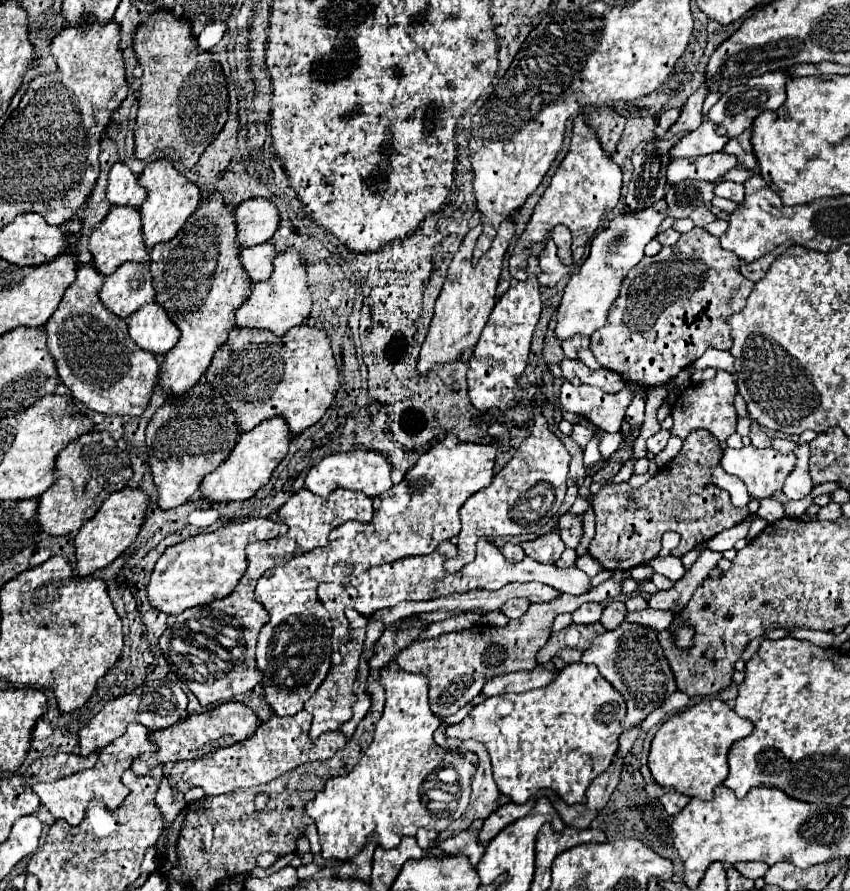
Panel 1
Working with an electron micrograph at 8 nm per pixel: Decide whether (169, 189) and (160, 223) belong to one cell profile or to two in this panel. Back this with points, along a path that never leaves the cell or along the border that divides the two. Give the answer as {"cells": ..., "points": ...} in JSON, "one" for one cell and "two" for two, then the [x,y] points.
{"cells":"one","points":[[168,206]]}

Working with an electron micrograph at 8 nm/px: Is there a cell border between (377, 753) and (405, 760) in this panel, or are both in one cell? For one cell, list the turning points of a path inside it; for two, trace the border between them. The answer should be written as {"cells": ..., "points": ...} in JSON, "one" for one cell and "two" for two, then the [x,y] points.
{"cells":"one","points":[[392,745]]}

